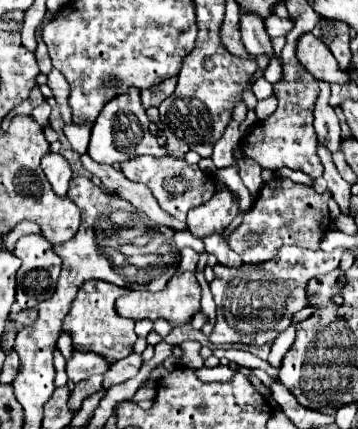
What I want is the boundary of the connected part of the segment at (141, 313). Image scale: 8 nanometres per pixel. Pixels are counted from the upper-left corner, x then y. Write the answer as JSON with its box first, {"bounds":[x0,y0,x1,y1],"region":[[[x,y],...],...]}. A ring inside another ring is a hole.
{"bounds":[116,272,200,326],"region":[[[176,272],[172,276],[172,280],[168,282],[168,286],[160,292],[128,292],[124,296],[120,296],[116,300],[116,312],[124,318],[132,318],[132,320],[158,320],[164,318],[168,320],[172,326],[184,326],[192,320],[192,316],[196,312],[200,312],[200,284],[194,276],[194,272]]]}

